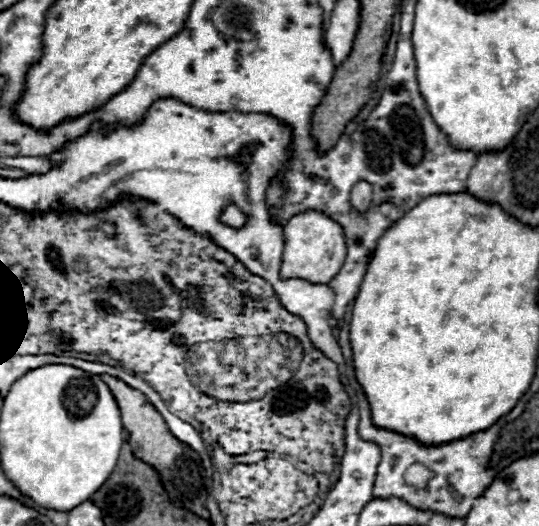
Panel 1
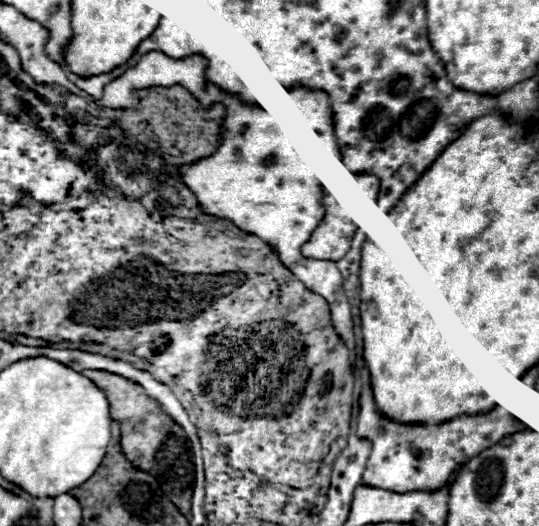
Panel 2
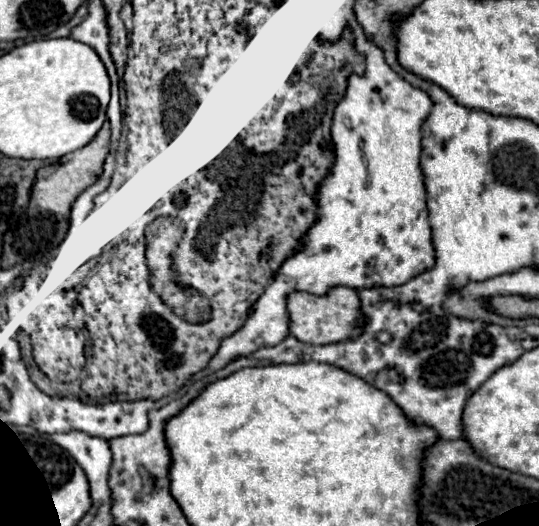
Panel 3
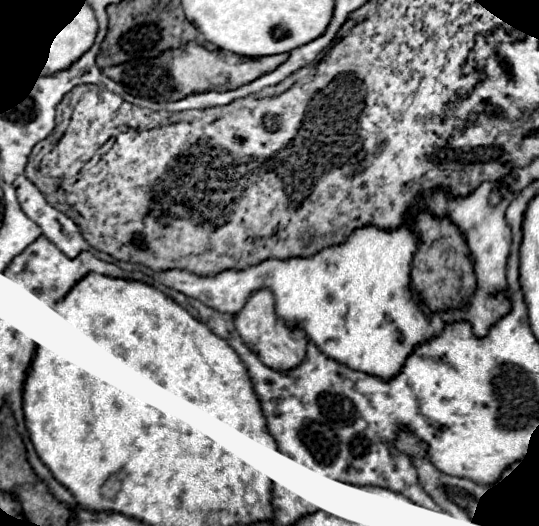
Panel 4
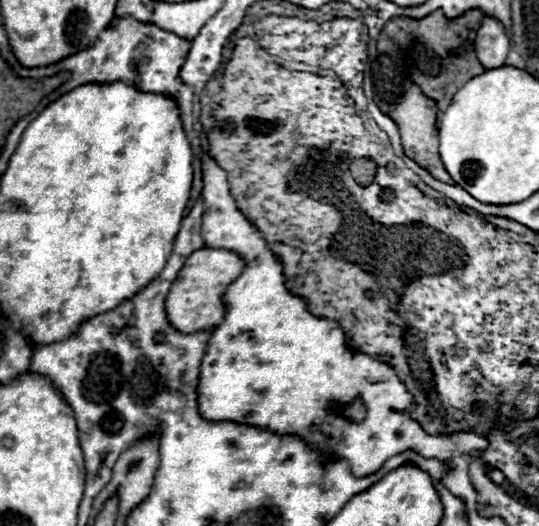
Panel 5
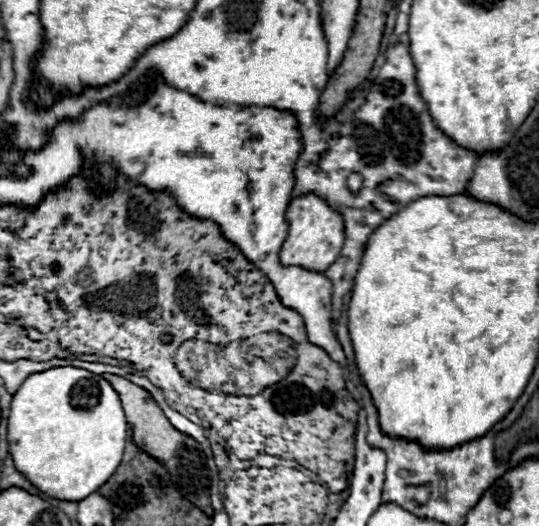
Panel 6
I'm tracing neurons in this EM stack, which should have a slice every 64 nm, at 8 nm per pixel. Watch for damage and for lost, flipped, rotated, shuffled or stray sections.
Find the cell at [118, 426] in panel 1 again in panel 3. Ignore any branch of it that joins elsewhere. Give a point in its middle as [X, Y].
[42, 101]

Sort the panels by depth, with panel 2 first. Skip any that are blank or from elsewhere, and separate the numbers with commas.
2, 4, 5, 3, 6, 1

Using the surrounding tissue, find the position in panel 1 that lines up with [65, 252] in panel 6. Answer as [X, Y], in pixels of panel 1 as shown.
[57, 238]

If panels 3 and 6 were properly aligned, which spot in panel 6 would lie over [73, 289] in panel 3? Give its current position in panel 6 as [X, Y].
[238, 461]

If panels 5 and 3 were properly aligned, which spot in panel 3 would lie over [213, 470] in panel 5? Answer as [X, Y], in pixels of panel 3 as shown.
[483, 227]

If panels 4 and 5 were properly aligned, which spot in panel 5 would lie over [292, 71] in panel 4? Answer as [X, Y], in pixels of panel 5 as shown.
[440, 196]

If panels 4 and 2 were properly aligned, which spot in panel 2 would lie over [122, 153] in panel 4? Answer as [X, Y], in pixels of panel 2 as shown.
[251, 458]

